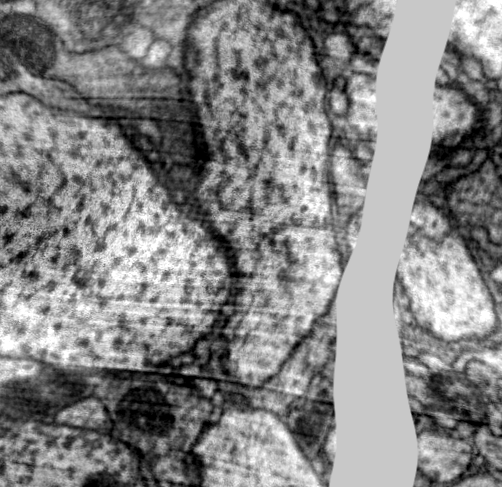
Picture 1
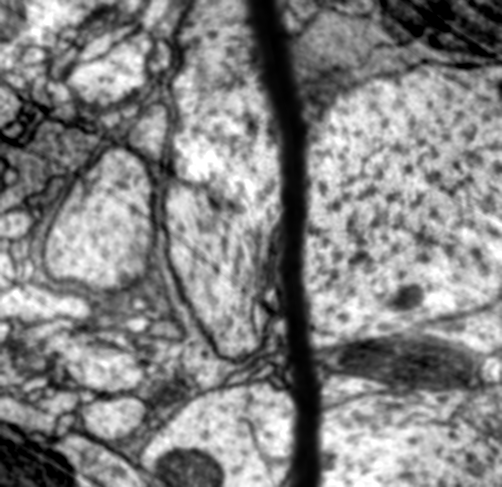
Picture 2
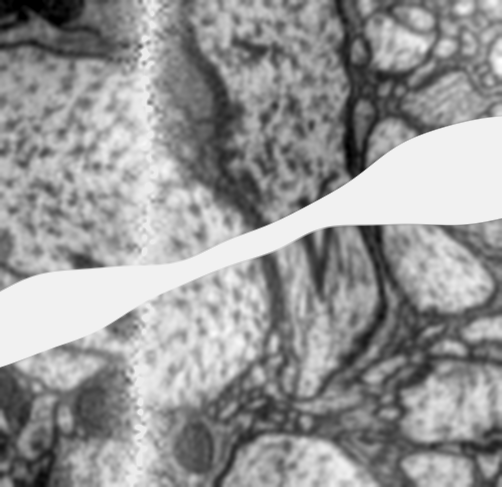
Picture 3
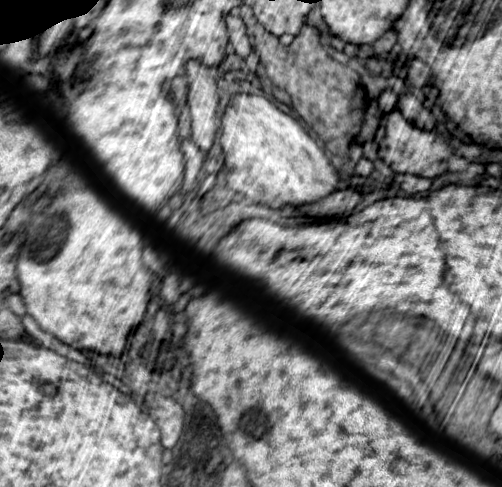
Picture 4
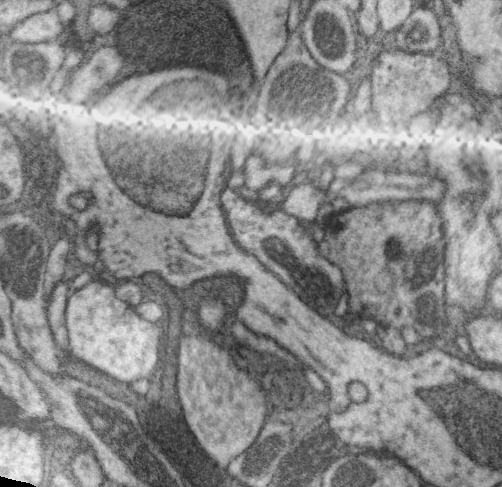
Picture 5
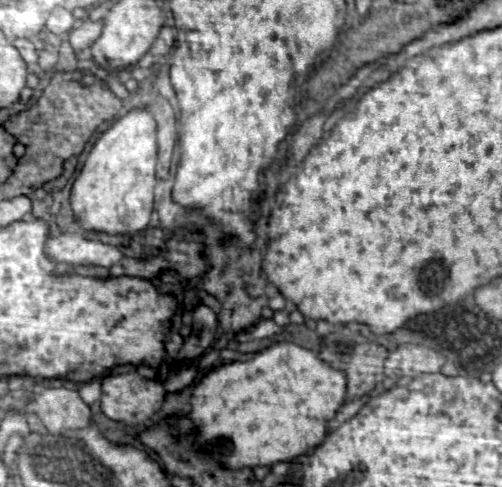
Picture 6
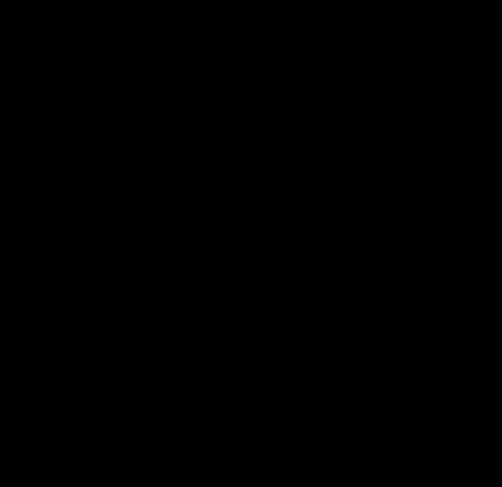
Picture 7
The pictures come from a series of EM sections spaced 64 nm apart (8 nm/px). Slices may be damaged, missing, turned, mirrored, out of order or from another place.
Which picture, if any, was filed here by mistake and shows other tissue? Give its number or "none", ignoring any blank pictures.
5

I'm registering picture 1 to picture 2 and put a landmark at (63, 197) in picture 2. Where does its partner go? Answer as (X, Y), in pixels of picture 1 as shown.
(471, 250)

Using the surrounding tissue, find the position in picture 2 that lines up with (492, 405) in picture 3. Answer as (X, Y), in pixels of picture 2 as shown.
(61, 361)

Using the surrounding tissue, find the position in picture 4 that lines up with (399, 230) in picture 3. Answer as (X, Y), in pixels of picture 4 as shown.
(295, 182)

